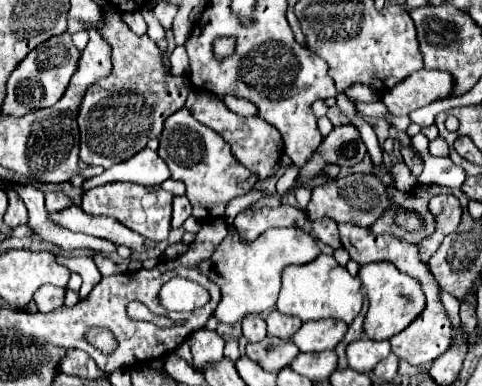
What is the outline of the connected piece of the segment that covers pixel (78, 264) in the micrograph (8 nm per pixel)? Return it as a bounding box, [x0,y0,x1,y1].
[55,251,101,299]

